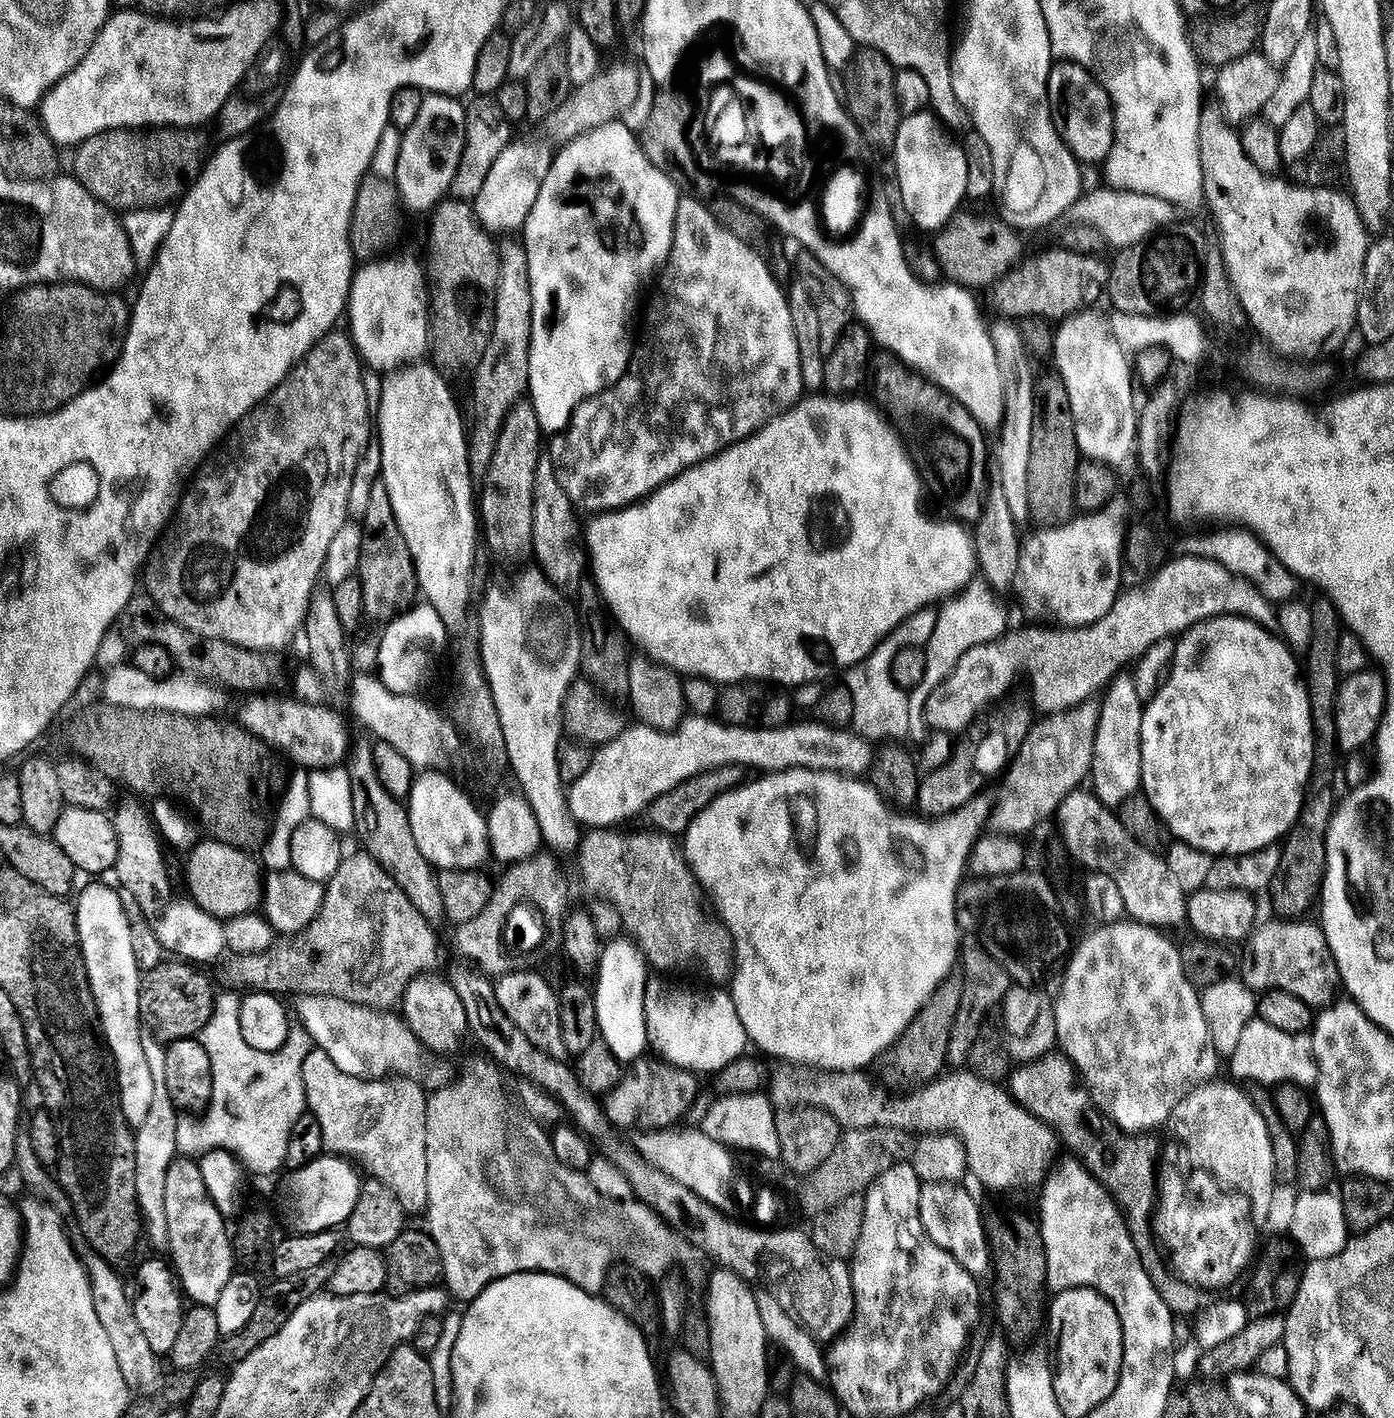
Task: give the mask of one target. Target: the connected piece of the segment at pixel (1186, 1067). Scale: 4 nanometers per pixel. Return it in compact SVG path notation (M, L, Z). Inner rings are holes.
M1112 922L1107 926L1100 926L1097 932L1092 932L1080 945L1071 953L1067 961L1068 969L1064 972L1064 985L1060 988L1060 997L1057 995L1054 1000L1056 1010L1056 1039L1063 1055L1072 1062L1072 1067L1077 1073L1084 1075L1084 1080L1100 1095L1100 1104L1104 1112L1120 1127L1119 1131L1124 1134L1148 1134L1151 1128L1160 1128L1167 1120L1173 1119L1178 1102L1188 1095L1197 1084L1206 1084L1209 1080L1217 1079L1221 1075L1220 1063L1222 1057L1215 1048L1210 1046L1206 1016L1202 1014L1200 1005L1201 993L1197 985L1189 980L1184 973L1184 963L1180 957L1181 949L1175 948L1167 940L1163 931L1150 928L1146 924L1135 922Z

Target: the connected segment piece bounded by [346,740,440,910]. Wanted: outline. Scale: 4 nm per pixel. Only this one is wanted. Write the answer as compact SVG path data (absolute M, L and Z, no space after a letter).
M360 740L351 745L350 755L346 761L350 786L353 790L355 835L360 835L363 851L387 870L394 882L410 898L415 909L422 910L424 903L437 899L440 884L428 859L418 850L418 842L414 838L412 823L408 817L407 807L396 800L382 786L376 770L376 759L372 753L373 741Z

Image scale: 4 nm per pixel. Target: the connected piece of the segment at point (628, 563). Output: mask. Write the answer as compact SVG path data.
M812 394L807 398L801 399L795 408L790 408L782 415L777 416L775 420L770 421L765 428L760 429L752 436L747 436L745 440L739 440L737 444L732 444L725 448L723 452L717 456L711 456L708 460L703 460L700 464L686 469L681 476L676 476L673 480L664 483L657 492L652 492L645 500L638 504L630 504L626 508L617 508L615 512L602 512L591 517L592 520L582 532L582 540L588 543L586 549L587 559L590 561L590 576L594 581L601 601L608 603L608 608L612 611L612 616L617 620L619 631L633 645L637 644L639 651L649 659L659 664L664 664L673 671L683 674L688 678L699 678L701 680L711 680L720 686L729 684L739 684L741 682L771 682L776 686L799 686L809 682L819 681L821 678L820 671L827 664L837 664L841 670L847 670L853 664L860 664L870 655L885 636L891 632L897 631L901 627L900 624L907 616L924 608L927 604L932 604L935 600L943 601L945 598L955 597L963 592L978 572L976 548L973 544L973 537L970 535L969 529L963 523L951 522L947 524L944 520L931 520L924 513L924 508L920 505L920 499L926 496L926 485L920 475L919 468L916 467L916 461L910 455L909 449L906 447L905 441L902 439L899 431L894 427L893 421L879 407L875 408L868 400L852 400L853 398L845 398L835 394Z

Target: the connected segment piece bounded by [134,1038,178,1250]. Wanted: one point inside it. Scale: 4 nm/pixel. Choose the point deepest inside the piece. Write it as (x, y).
(156, 1146)

